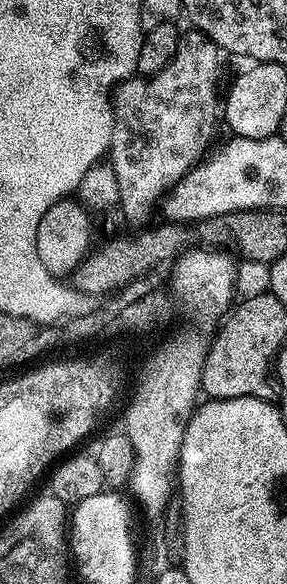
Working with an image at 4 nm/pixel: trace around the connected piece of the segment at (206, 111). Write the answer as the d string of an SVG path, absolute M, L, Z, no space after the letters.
M189 32L177 45L171 64L159 74L145 79L134 76L116 91L113 105L113 131L107 155L118 180L120 209L129 214L145 210L172 190L186 172L206 157L209 141L219 126L219 90L217 94L217 69L222 55L217 45L200 32Z

